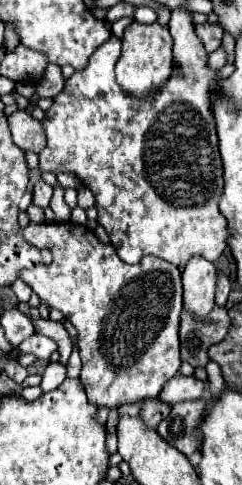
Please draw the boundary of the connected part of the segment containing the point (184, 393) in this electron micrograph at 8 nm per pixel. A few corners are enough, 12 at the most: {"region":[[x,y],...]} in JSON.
{"region":[[173,376],[159,400],[175,406],[199,400],[203,382],[195,376]]}

